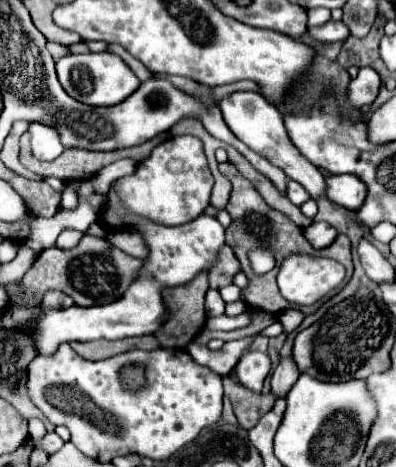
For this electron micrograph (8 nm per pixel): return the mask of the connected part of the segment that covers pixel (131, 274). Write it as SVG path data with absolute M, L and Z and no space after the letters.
M85 234L73 250L43 250L31 266L31 270L23 276L21 284L25 290L31 290L33 298L37 300L43 300L43 294L49 290L61 290L69 294L77 306L93 306L117 300L125 292L125 288L137 278L139 268L141 260L111 246L105 238Z

